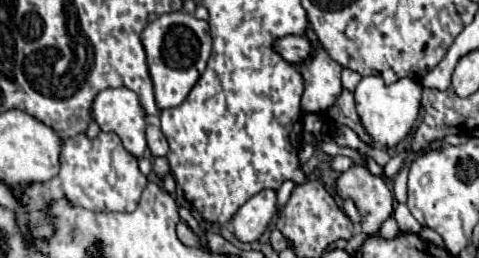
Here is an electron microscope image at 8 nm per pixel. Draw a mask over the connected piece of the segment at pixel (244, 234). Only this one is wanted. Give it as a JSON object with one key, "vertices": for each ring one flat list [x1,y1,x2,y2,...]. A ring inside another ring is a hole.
{"vertices":[[261,190,233,216,233,228,241,242,255,242,267,230,277,212,275,190]]}

